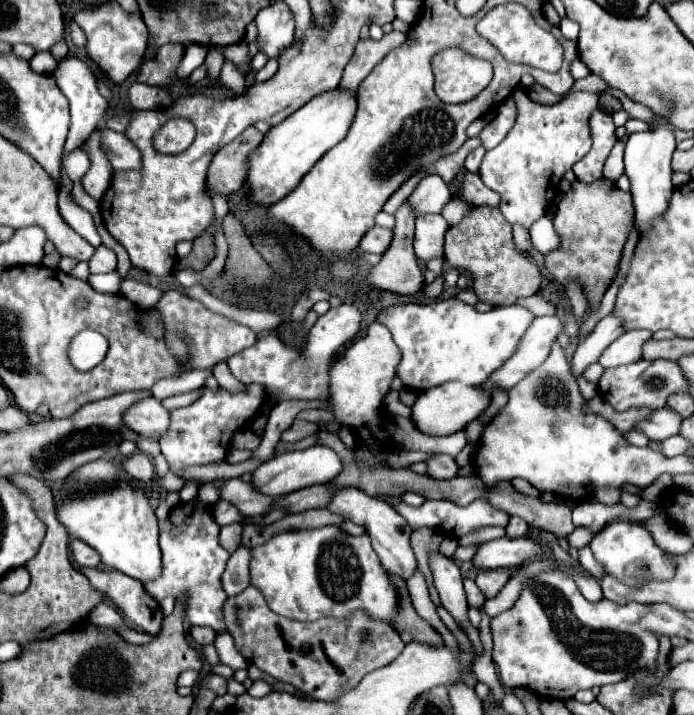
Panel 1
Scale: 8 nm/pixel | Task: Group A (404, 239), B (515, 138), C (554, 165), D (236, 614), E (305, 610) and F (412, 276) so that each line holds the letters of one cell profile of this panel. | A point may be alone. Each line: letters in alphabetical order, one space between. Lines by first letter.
A F
B C
D
E

